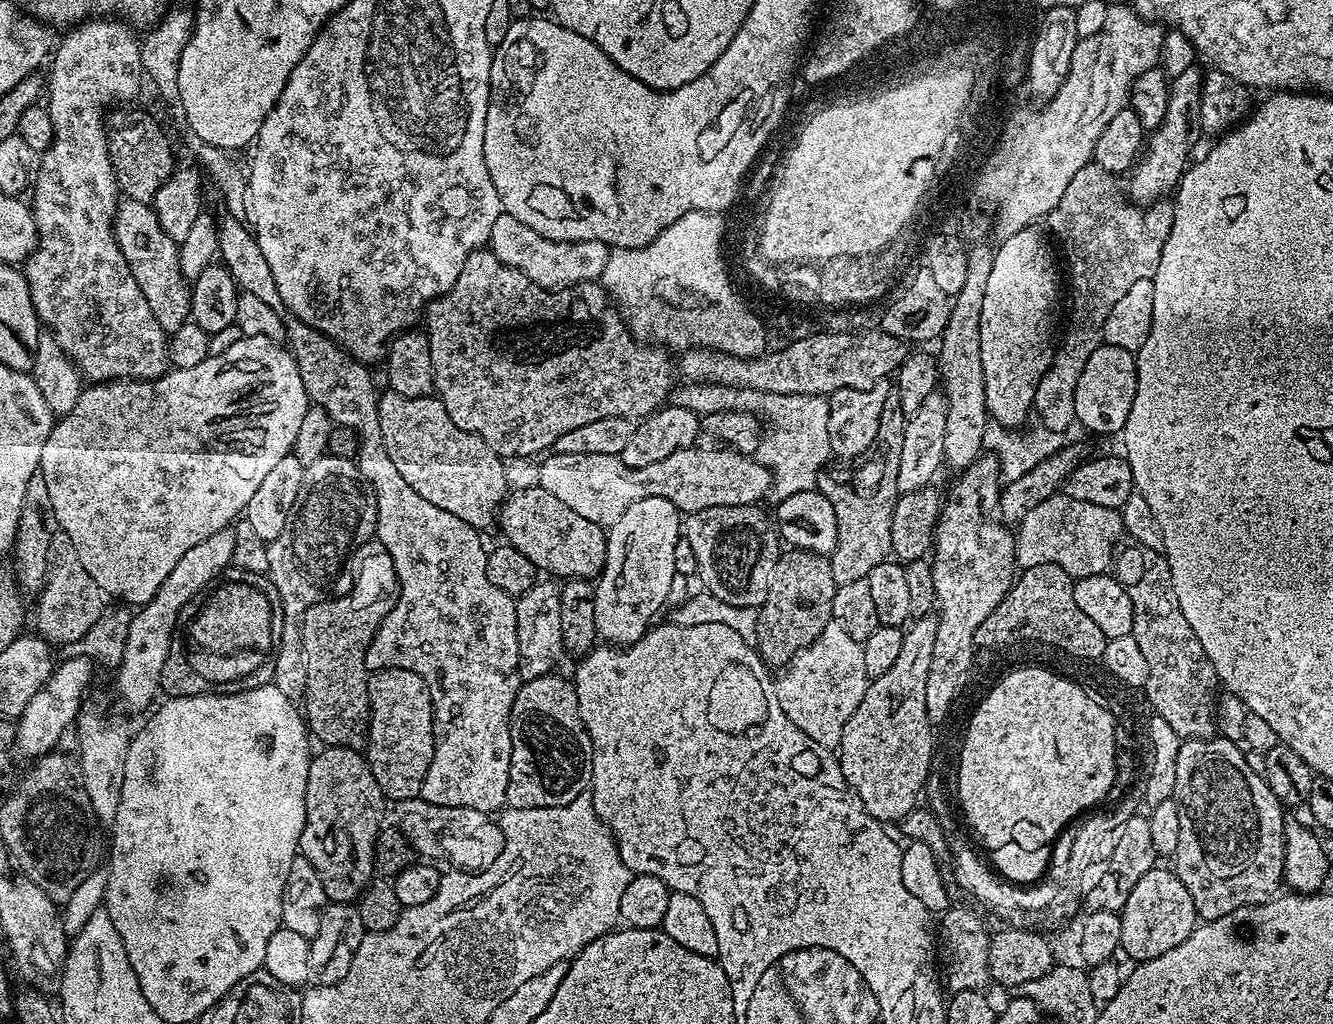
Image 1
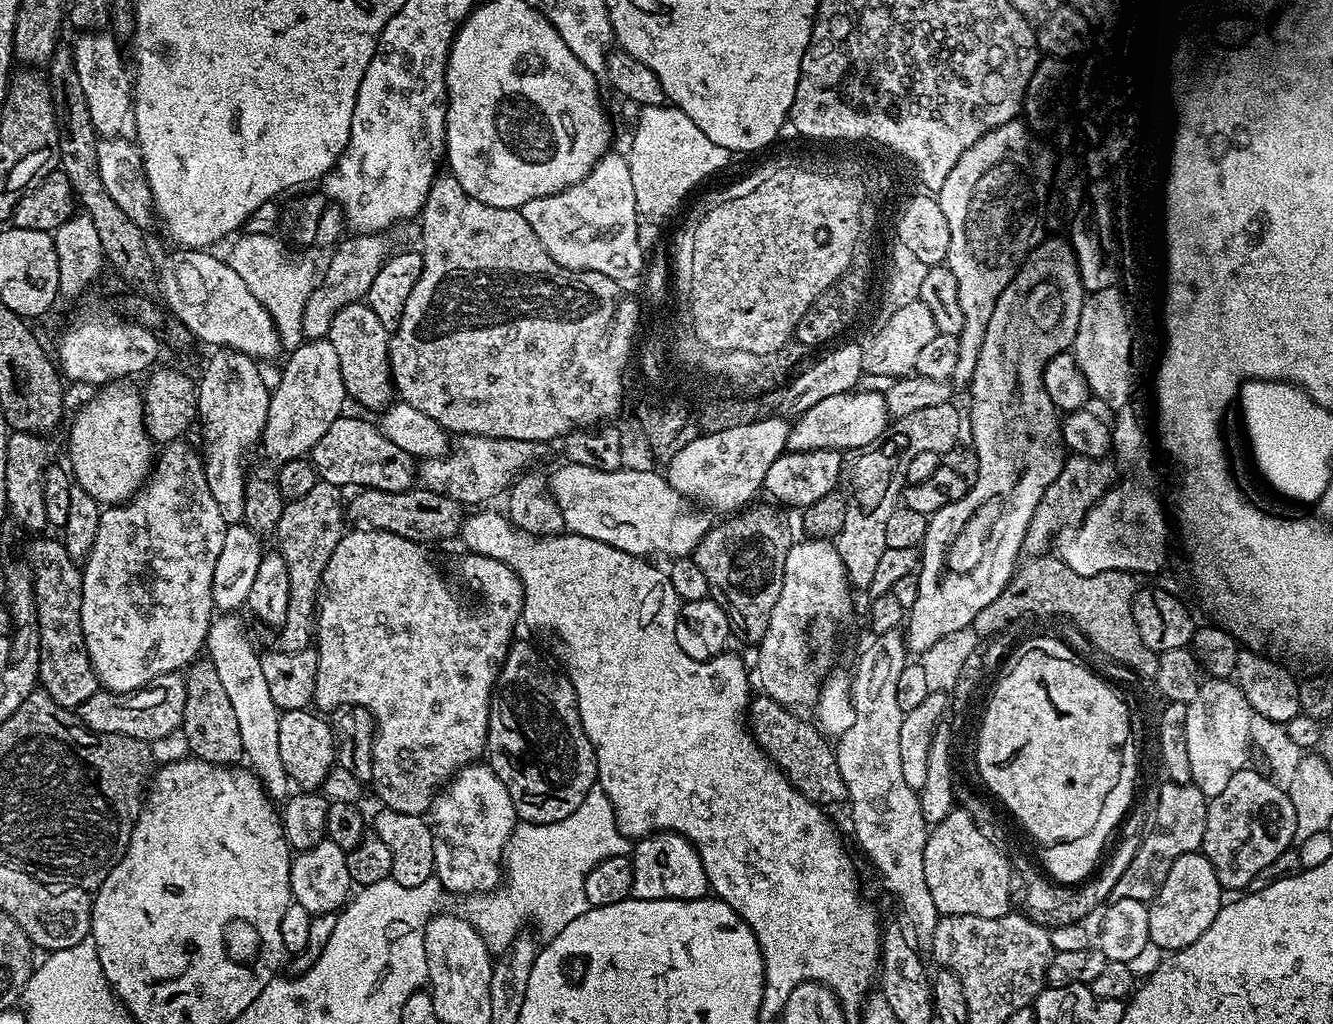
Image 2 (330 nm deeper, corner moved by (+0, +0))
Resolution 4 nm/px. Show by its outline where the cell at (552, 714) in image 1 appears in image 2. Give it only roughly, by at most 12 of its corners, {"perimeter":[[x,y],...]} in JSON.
{"perimeter":[[532,644],[496,676],[486,760],[517,817],[597,787],[574,686]]}

